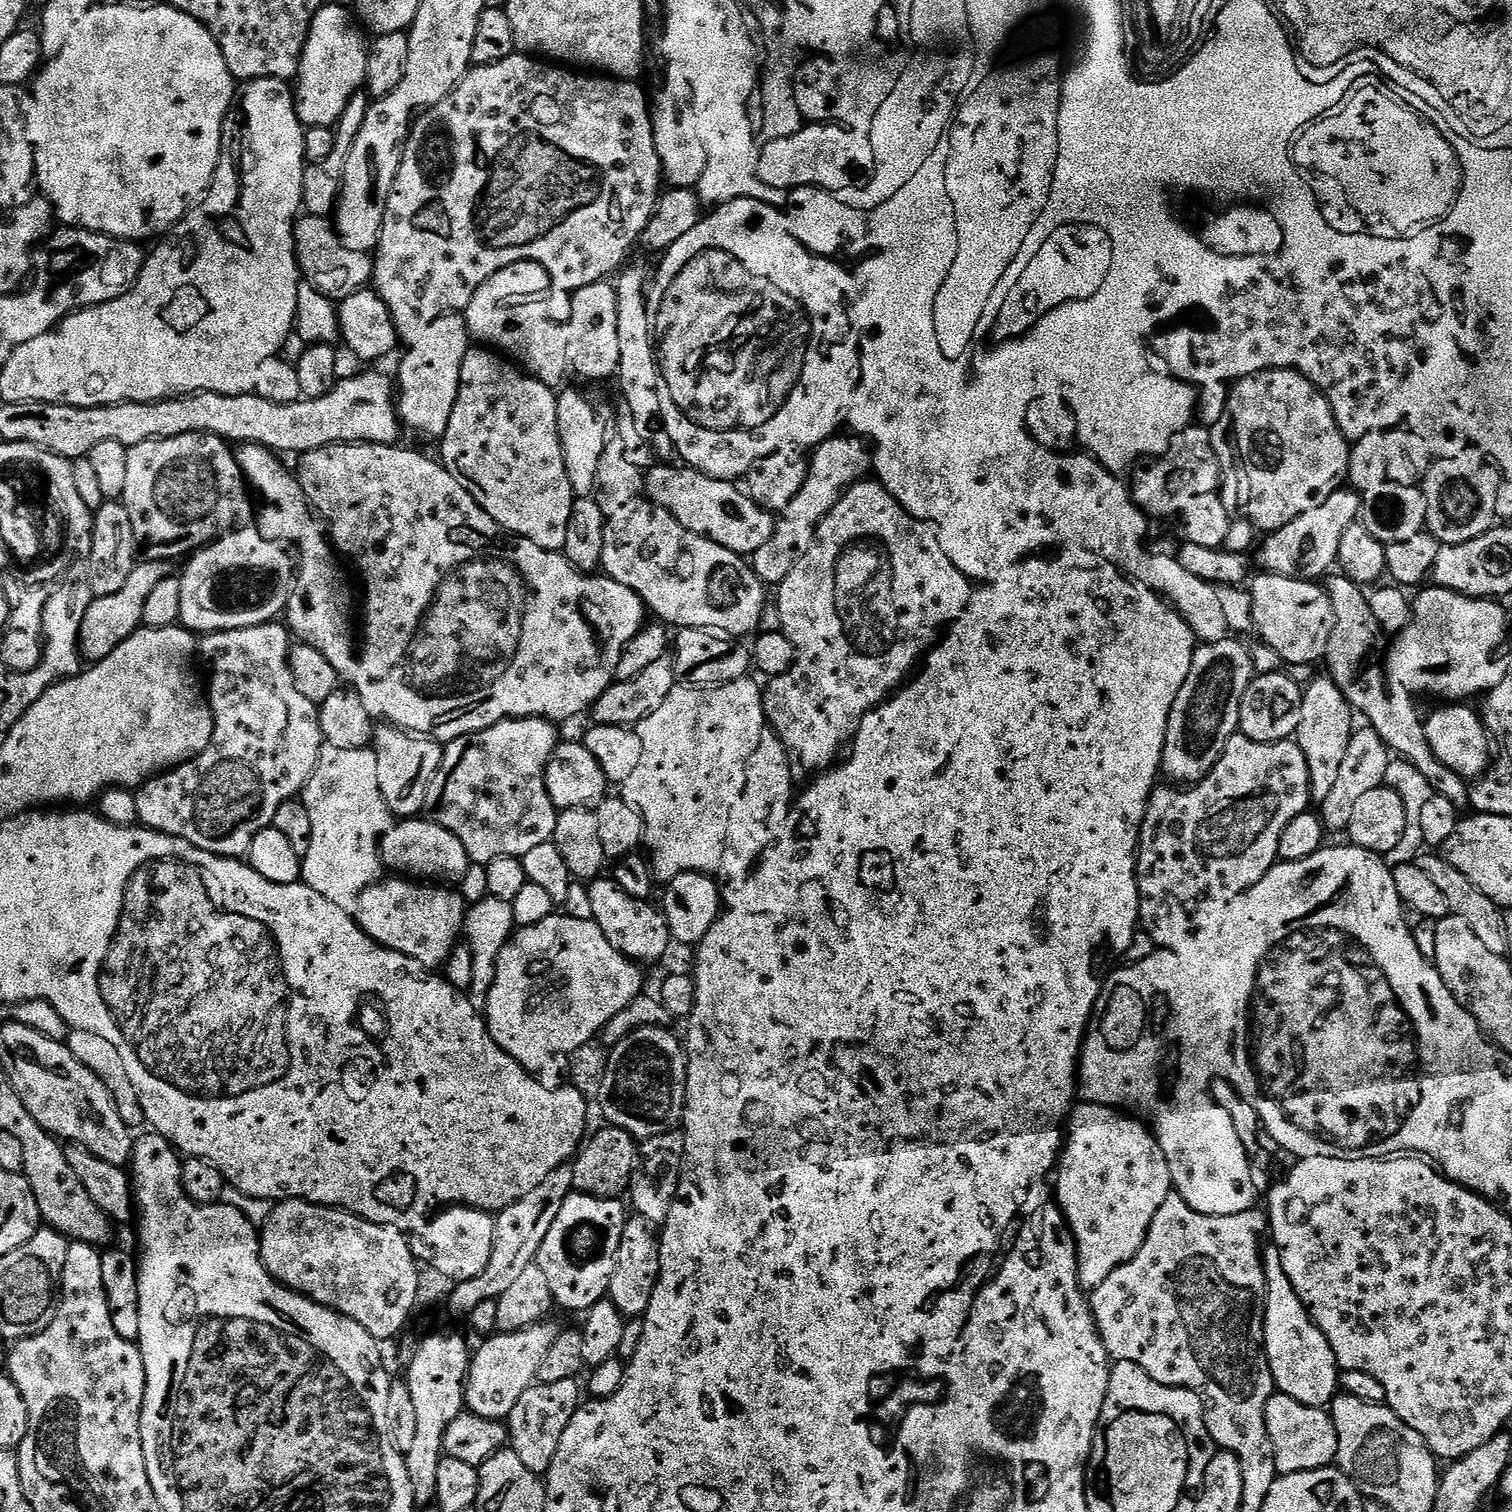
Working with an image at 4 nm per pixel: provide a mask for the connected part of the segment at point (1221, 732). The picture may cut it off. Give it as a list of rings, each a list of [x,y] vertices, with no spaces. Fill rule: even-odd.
[[[1229,638],[1213,644],[1201,643],[1197,647],[1190,666],[1190,674],[1186,678],[1182,690],[1178,690],[1178,698],[1174,698],[1174,706],[1168,719],[1162,772],[1165,777],[1168,775],[1172,779],[1169,781],[1180,786],[1191,786],[1197,784],[1199,780],[1205,780],[1210,774],[1210,770],[1214,770],[1214,766],[1218,762],[1218,758],[1222,758],[1230,738],[1237,735],[1244,695],[1248,693],[1248,688],[1257,672],[1256,664],[1252,661],[1251,650],[1240,640]]]

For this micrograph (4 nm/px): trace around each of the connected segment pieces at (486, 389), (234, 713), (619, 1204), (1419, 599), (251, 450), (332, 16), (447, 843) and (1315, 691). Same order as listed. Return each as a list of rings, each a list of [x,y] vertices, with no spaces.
[[[484,346],[473,347],[466,354],[464,365],[462,366],[462,374],[460,375],[460,393],[454,402],[454,410],[450,414],[450,422],[446,426],[446,434],[439,437],[438,440],[438,444],[440,444],[438,459],[446,471],[458,482],[458,486],[462,486],[462,490],[471,492],[478,504],[494,518],[494,522],[500,524],[505,532],[513,536],[526,538],[551,552],[560,552],[566,546],[566,530],[570,526],[570,518],[572,517],[574,493],[566,474],[562,442],[559,441],[557,393],[549,388],[548,385],[543,384],[541,380],[536,379],[535,376],[521,370],[515,363],[512,363],[512,365],[507,364],[507,362],[512,363],[505,359],[503,355],[497,354]]]
[[[269,622],[258,626],[250,626],[249,628],[239,628],[238,630],[209,632],[199,641],[199,655],[202,657],[203,663],[204,660],[208,663],[206,695],[208,703],[212,706],[212,717],[216,722],[212,741],[210,746],[206,746],[206,750],[202,750],[202,754],[198,754],[193,760],[188,760],[174,769],[159,776],[154,776],[145,784],[140,785],[136,792],[136,801],[138,802],[138,821],[143,827],[152,828],[156,832],[165,832],[166,835],[174,838],[182,838],[186,842],[193,844],[195,848],[212,852],[216,856],[240,858],[250,850],[250,842],[254,842],[257,834],[272,827],[280,807],[288,800],[297,799],[303,793],[304,788],[308,785],[308,779],[312,777],[314,770],[318,766],[320,751],[326,747],[326,741],[320,725],[319,707],[313,700],[306,698],[306,694],[302,694],[302,690],[298,690],[298,686],[294,682],[294,674],[290,670],[290,662],[288,661],[288,653],[290,651],[288,636],[290,637],[289,629],[283,623]]]
[[[575,1190],[570,1192],[558,1218],[546,1235],[546,1240],[542,1242],[535,1261],[542,1274],[546,1274],[550,1281],[550,1290],[557,1309],[565,1308],[568,1312],[587,1314],[599,1300],[608,1296],[610,1278],[614,1278],[618,1262],[622,1230],[629,1218],[623,1199],[591,1196]]]
[[[1425,587],[1412,600],[1412,620],[1404,632],[1391,641],[1386,656],[1386,672],[1393,681],[1401,684],[1401,689],[1409,693],[1425,692],[1428,696],[1441,696],[1444,702],[1468,702],[1471,696],[1477,698],[1494,690],[1510,670],[1509,665],[1496,660],[1496,655],[1508,640],[1508,612],[1496,598],[1463,596],[1454,590]]]
[[[241,444],[238,459],[245,481],[264,503],[258,521],[260,531],[277,542],[293,540],[295,551],[298,556],[300,551],[304,559],[304,568],[302,564],[286,609],[287,627],[295,635],[297,632],[303,643],[318,650],[318,654],[334,666],[337,677],[351,677],[358,667],[358,640],[352,637],[352,588],[340,569],[341,561],[334,555],[334,545],[324,521],[314,511],[293,469],[291,472],[277,453],[261,444]]]
[[[331,2],[323,5],[307,36],[296,77],[298,86],[294,88],[296,112],[305,127],[335,127],[349,104],[349,98],[357,95],[365,85],[370,48],[367,38],[365,40],[356,28],[351,9],[347,8]]]
[[[404,818],[399,822],[393,823],[392,829],[380,839],[380,858],[385,869],[393,868],[393,873],[403,874],[408,878],[415,878],[420,882],[439,882],[444,886],[456,886],[467,876],[467,870],[470,865],[466,846],[458,842],[450,830],[435,824],[433,820],[427,818]]]
[[[1321,674],[1317,680],[1310,681],[1308,688],[1306,684],[1303,693],[1302,722],[1298,722],[1294,739],[1308,759],[1312,800],[1322,802],[1329,797],[1330,790],[1338,779],[1342,761],[1346,758],[1346,750],[1350,746],[1350,738],[1354,731],[1354,709],[1346,702],[1342,690],[1338,690],[1332,677],[1327,674]]]

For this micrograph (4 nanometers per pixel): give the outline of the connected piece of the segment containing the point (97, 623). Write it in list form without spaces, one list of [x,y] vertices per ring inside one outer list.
[[[141,559],[130,570],[126,578],[126,586],[118,590],[118,594],[106,594],[92,599],[86,610],[86,618],[82,618],[80,627],[80,654],[85,661],[95,662],[102,658],[110,658],[122,642],[126,642],[144,624],[146,598],[154,591],[158,582],[169,579],[173,575],[173,565],[167,560]]]

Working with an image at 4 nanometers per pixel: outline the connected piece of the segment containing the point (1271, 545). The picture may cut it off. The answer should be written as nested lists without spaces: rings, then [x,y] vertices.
[[[1353,490],[1334,493],[1330,498],[1326,498],[1326,502],[1322,502],[1322,506],[1316,506],[1314,510],[1306,510],[1306,514],[1294,518],[1294,522],[1286,522],[1286,526],[1263,537],[1258,548],[1260,564],[1264,567],[1261,569],[1274,576],[1313,582],[1327,577],[1337,567],[1343,534],[1351,524],[1357,523],[1361,516],[1361,493]]]

